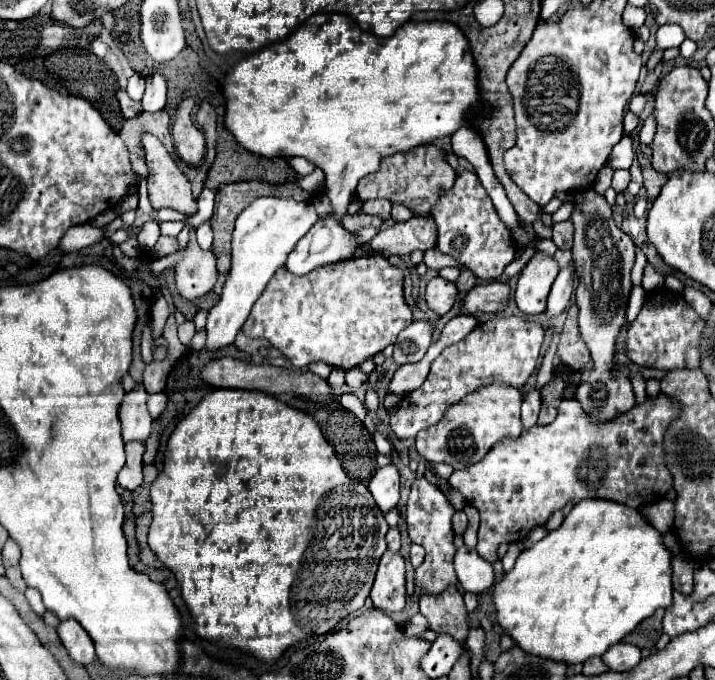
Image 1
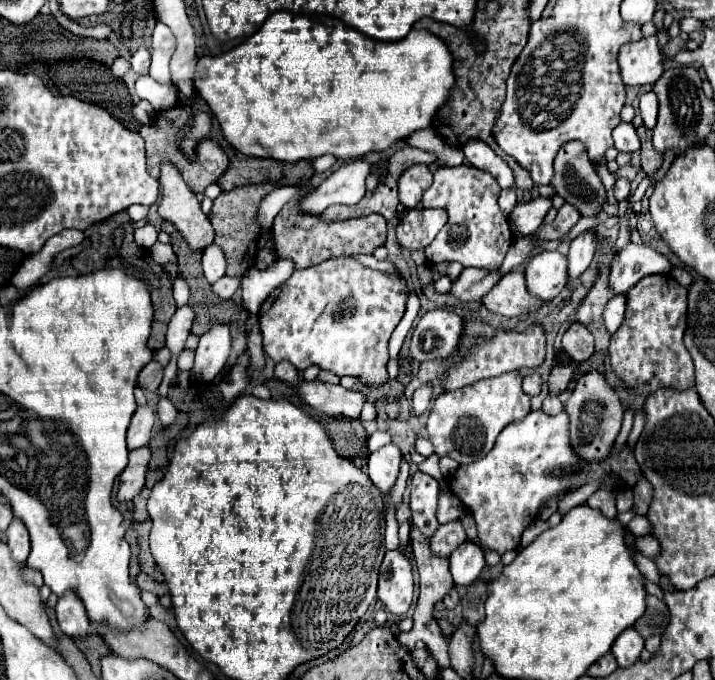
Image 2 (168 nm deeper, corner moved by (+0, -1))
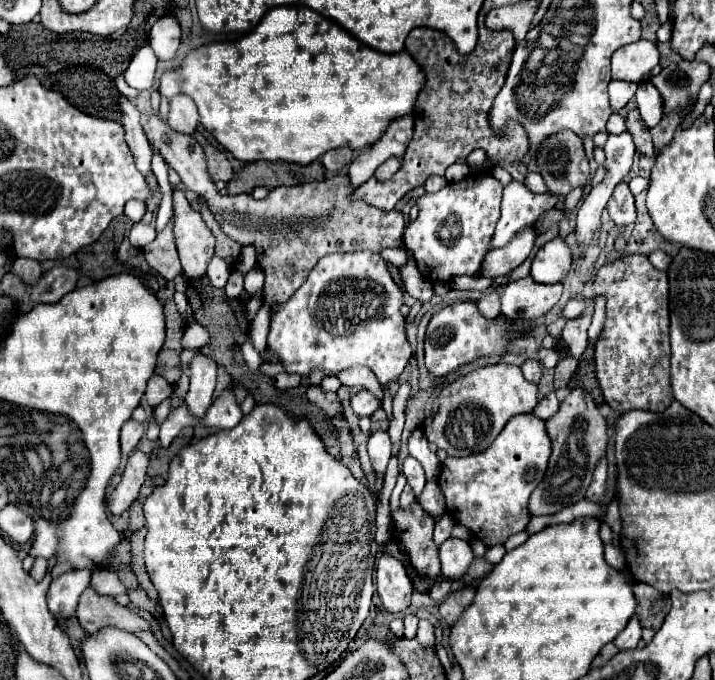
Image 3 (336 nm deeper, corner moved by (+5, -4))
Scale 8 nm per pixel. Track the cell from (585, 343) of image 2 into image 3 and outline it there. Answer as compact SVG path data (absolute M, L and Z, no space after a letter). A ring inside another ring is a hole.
M585 314L585 316L579 316L575 320L569 320L563 328L561 338L567 344L571 356L575 356L575 358L579 358L587 348L587 328L589 328L589 324L591 324L591 316Z

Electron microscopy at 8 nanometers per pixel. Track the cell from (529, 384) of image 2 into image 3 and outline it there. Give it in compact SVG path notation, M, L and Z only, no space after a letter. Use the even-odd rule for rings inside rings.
M527 360L527 362L521 366L521 370L523 370L523 376L525 376L527 382L539 384L539 380L541 380L541 364L539 364L537 360Z

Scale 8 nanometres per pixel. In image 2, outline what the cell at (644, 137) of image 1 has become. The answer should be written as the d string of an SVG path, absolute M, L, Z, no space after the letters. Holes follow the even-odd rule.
M654 91L642 93L640 95L640 115L642 121L648 129L652 129L656 125L656 115L658 115L658 97Z

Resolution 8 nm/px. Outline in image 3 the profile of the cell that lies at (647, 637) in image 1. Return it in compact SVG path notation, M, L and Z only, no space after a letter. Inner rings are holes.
M637 582L633 586L633 594L637 598L637 618L639 618L639 624L641 628L651 628L651 630L659 630L669 608L671 608L671 602L669 602L669 596L643 584L643 582Z

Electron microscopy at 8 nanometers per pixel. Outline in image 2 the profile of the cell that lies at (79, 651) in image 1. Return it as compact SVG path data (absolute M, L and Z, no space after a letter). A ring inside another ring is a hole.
M66 591L58 599L54 611L56 611L56 619L58 619L58 623L66 635L70 635L72 639L88 635L90 619L88 619L84 603L76 591Z

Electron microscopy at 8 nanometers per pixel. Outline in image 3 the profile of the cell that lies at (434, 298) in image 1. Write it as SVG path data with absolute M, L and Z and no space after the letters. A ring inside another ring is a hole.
M533 228L521 230L521 234L517 234L517 238L509 242L509 246L487 252L487 256L483 258L479 278L493 278L493 280L507 278L519 264L527 260L527 256L533 250L533 244L535 244Z

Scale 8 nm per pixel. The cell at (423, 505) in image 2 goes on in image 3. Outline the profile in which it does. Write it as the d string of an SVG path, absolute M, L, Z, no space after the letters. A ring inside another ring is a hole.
M407 458L403 462L403 474L407 478L407 484L413 488L413 494L415 496L421 496L421 490L425 488L425 472L423 472L423 466L415 460L415 458Z

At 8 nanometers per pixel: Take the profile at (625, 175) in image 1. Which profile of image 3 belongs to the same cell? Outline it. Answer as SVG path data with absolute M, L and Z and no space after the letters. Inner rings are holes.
M625 182L617 184L613 190L613 196L607 202L607 212L611 220L617 226L627 226L635 222L635 204L633 204L633 194L629 192L629 186Z

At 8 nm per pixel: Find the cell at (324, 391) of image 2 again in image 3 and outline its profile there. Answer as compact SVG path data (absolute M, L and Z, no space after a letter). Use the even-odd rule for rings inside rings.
M359 390L359 392L351 394L349 406L351 406L351 410L355 412L355 416L363 418L363 416L371 416L381 404L379 404L379 400L377 400L371 392L367 392L367 390Z

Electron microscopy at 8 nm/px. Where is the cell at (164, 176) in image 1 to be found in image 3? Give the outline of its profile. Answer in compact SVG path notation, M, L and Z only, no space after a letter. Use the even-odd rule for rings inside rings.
M183 190L173 192L173 234L183 274L187 278L201 278L213 258L215 238L203 218L189 206Z

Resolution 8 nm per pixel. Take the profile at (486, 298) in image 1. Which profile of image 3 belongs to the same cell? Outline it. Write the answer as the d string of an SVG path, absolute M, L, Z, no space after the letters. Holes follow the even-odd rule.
M519 278L497 284L493 290L501 298L501 314L509 320L537 320L545 316L561 298L561 284L537 284L533 278Z

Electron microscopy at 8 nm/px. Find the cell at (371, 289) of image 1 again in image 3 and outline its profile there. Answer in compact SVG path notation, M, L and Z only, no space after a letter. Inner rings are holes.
M351 252L323 256L311 270L301 288L285 302L271 304L271 326L267 334L267 348L279 358L279 364L289 374L309 376L315 368L323 368L327 376L337 376L341 370L351 366L367 366L377 376L379 384L385 386L403 372L411 358L411 346L405 338L405 322L399 312L403 296L399 286L393 282L387 264L375 252ZM363 290L365 306L373 306L373 316L363 322Z

